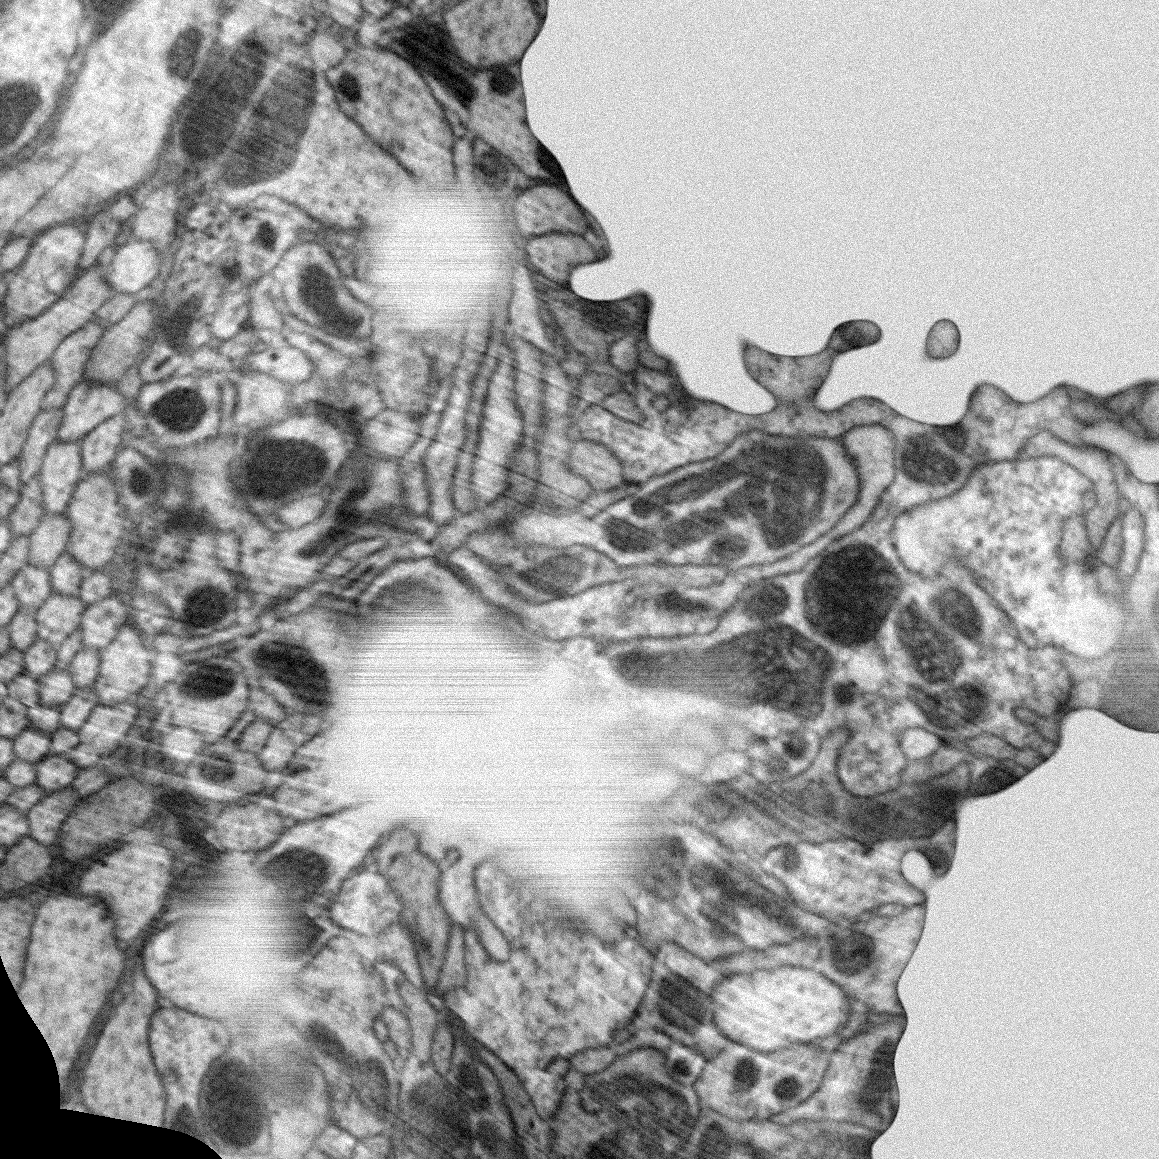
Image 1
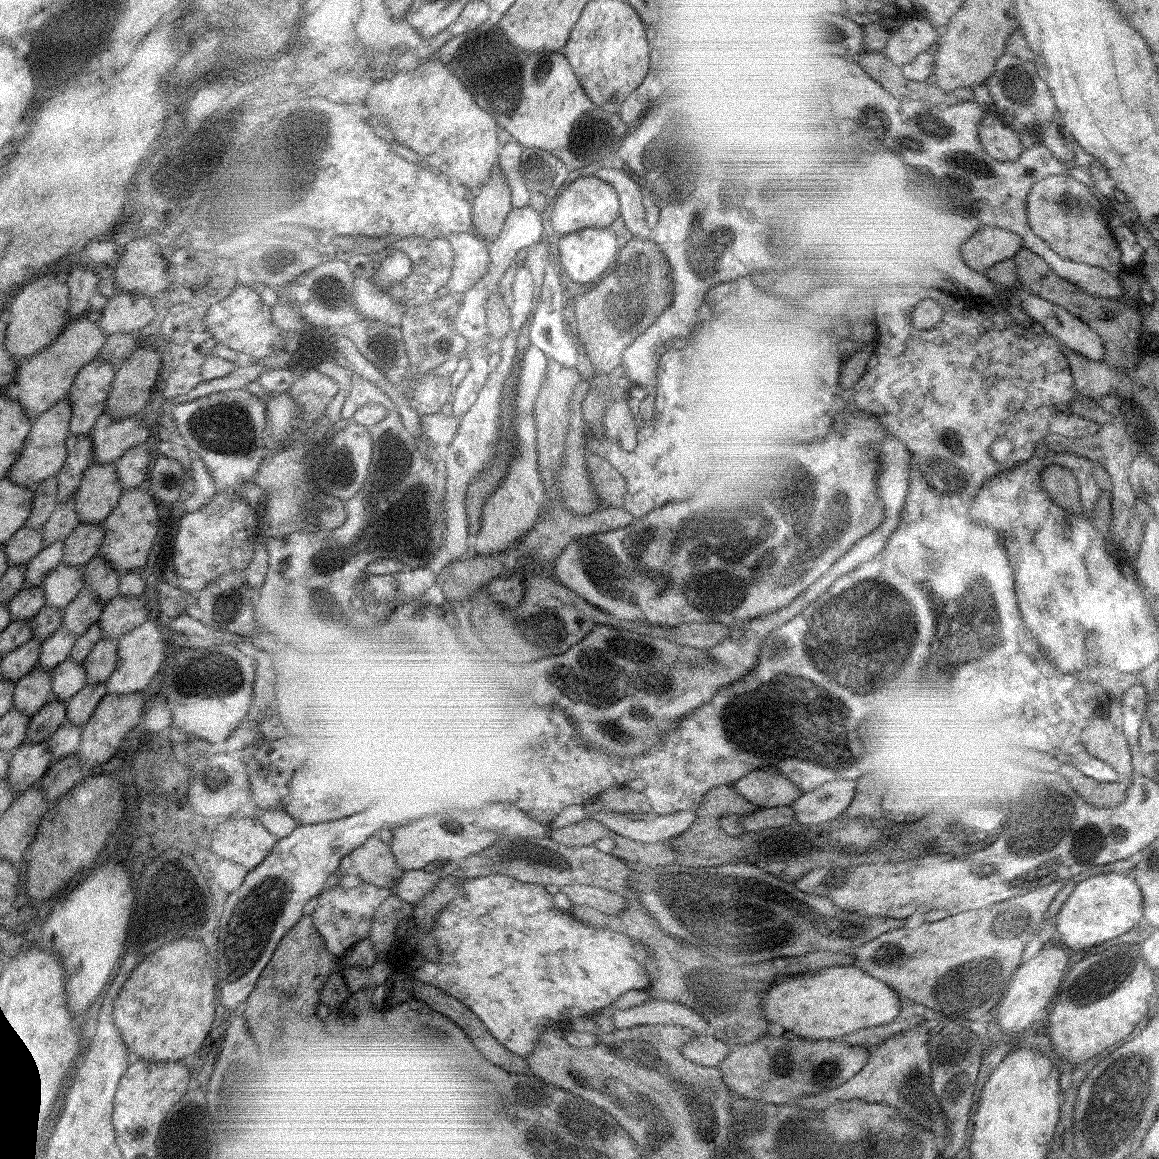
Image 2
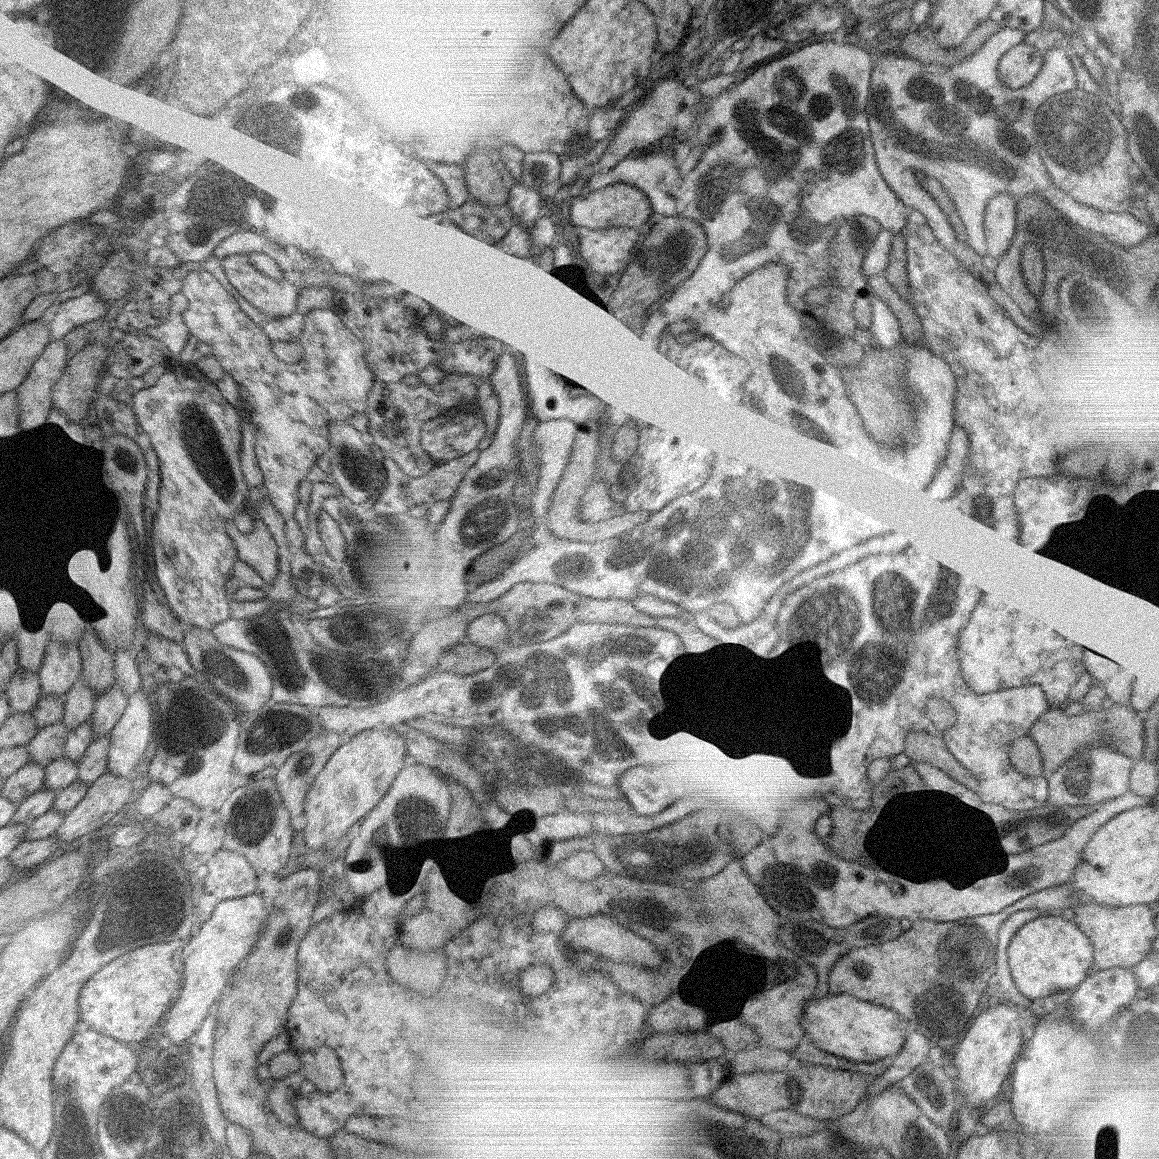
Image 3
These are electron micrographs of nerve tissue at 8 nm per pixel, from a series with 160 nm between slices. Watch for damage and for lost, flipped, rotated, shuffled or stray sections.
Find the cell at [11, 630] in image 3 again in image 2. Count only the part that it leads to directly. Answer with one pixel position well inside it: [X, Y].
[23, 547]

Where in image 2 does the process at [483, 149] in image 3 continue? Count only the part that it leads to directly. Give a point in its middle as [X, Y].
[492, 205]

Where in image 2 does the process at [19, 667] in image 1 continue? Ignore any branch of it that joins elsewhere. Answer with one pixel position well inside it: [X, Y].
[16, 664]

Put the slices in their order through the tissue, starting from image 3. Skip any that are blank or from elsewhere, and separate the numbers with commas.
3, 2, 1

